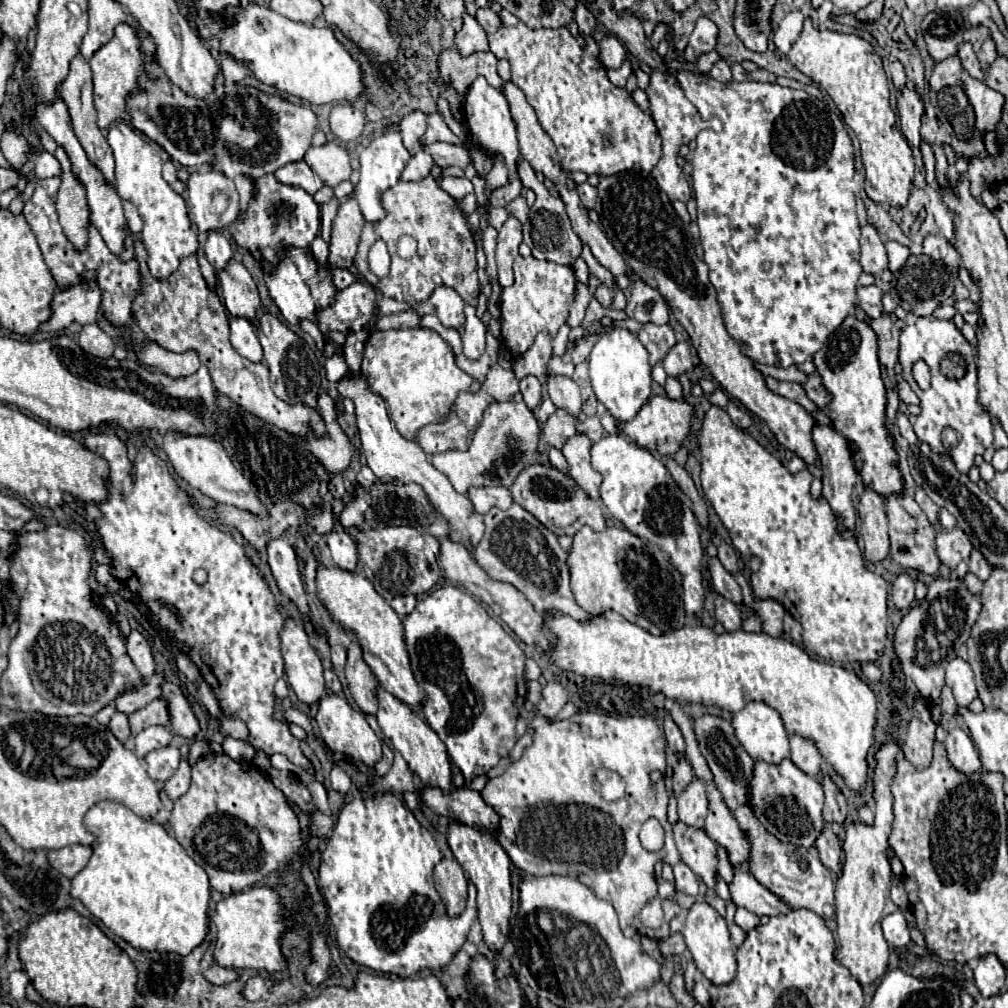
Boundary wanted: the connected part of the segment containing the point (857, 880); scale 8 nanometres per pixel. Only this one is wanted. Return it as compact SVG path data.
M887 742L875 752L875 774L873 774L873 802L875 802L875 820L865 824L861 820L847 824L847 836L843 842L843 870L835 884L835 906L837 906L837 958L845 968L851 970L851 976L859 980L861 986L875 982L885 974L889 960L889 944L881 932L883 916L897 910L889 898L891 888L891 864L887 850L889 836L893 828L893 796L891 782L895 776L895 760L899 754L897 742Z

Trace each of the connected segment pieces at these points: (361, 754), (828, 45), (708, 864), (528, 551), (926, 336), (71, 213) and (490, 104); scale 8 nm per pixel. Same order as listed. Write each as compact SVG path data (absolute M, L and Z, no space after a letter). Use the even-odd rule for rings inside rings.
M325 694L319 700L319 710L317 710L317 726L319 726L319 736L321 740L331 748L349 754L353 760L363 762L367 766L375 766L375 762L381 758L381 740L375 736L371 726L365 720L365 714L353 710L353 706L337 696L337 694Z
M811 18L805 20L803 30L791 50L787 52L791 64L817 82L841 110L845 124L855 132L865 169L865 192L867 196L881 204L905 206L909 190L913 186L915 162L911 148L897 128L895 112L889 104L889 86L883 70L881 56L875 48L857 34L843 34L833 30L817 30Z
M683 822L673 824L675 844L681 860L707 884L715 886L717 872L717 844L703 832L703 828L691 828Z
M513 504L505 512L491 508L485 514L485 536L471 550L471 556L489 574L489 578L509 582L521 590L537 612L543 614L547 610L557 610L559 614L569 614L575 620L589 618L589 614L577 606L569 588L567 552L559 546L557 536L535 520L535 516L531 516L523 506Z
M935 316L917 318L915 324L905 326L899 338L899 362L903 366L903 378L909 382L913 392L921 400L921 414L913 424L913 430L919 440L927 442L933 450L943 452L941 446L941 430L951 426L961 434L961 440L949 456L953 458L959 472L969 472L975 456L983 454L993 444L993 424L989 412L977 400L977 374L973 348L965 340L965 336L957 330L951 320L939 320ZM917 360L927 362L931 368L931 386L929 390L921 390L911 376L911 368Z
M57 148L53 154L63 168L61 174L61 190L57 198L57 212L59 222L69 238L69 242L83 250L87 244L87 226L89 226L89 212L87 212L87 198L83 196L83 184L75 180L75 174L71 172L71 162L67 160L67 154L63 148Z
M479 76L467 90L465 94L465 104L463 104L463 118L465 124L469 128L471 140L475 146L479 146L483 152L491 154L491 156L501 156L505 160L505 166L509 170L509 182L513 182L517 176L517 162L519 162L519 142L517 142L517 126L511 118L509 112L509 104L503 96L503 92L495 90L493 86L489 86L489 82Z

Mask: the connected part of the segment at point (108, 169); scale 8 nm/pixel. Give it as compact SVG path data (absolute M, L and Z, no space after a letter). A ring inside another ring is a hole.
M77 54L73 60L71 60L71 68L69 68L69 74L67 78L63 80L61 84L61 96L65 100L65 104L69 106L69 114L71 114L71 120L73 120L73 128L75 128L75 136L79 138L81 146L85 148L89 160L103 172L103 178L113 182L115 180L115 160L111 156L111 146L107 144L103 132L97 128L97 112L95 112L95 106L93 106L93 82L91 82L91 68L89 68L89 62Z

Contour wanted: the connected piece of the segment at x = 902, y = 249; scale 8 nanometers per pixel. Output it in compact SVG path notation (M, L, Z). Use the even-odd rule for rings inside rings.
M887 242L885 244L887 248L887 256L889 256L889 270L891 272L897 272L905 262L907 258L911 256L911 250L899 242Z

